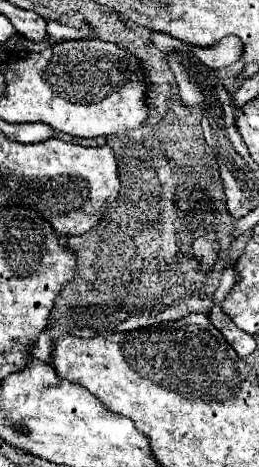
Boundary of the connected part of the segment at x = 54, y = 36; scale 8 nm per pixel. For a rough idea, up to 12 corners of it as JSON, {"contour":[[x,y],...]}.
{"contour":[[47,20],[49,44],[61,40],[91,38],[93,28],[85,22],[79,30]]}

